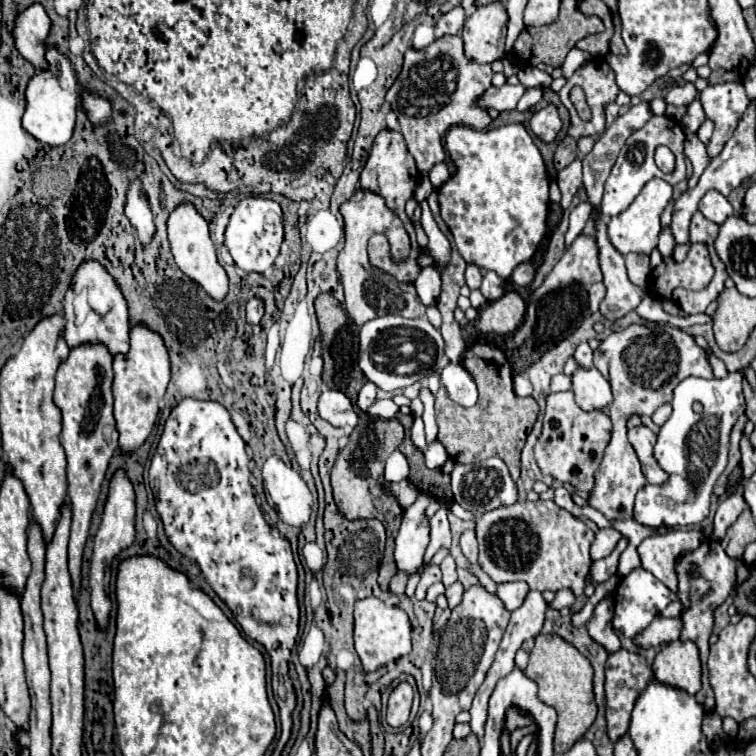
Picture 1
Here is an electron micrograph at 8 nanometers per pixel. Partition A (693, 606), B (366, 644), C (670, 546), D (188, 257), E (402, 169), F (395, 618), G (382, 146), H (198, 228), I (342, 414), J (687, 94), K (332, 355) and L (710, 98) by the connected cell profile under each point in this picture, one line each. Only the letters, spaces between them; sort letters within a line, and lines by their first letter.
A
B F
C
D H
E G
I
J
K
L

